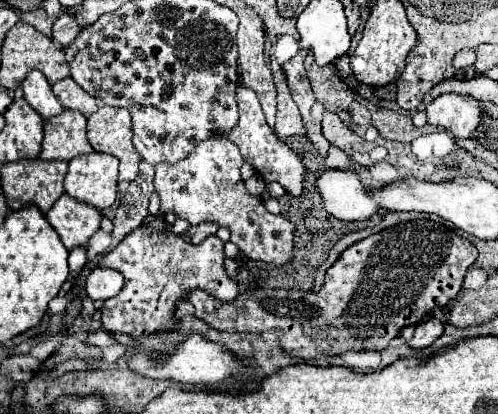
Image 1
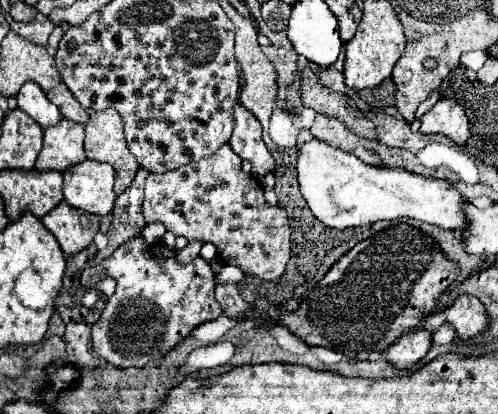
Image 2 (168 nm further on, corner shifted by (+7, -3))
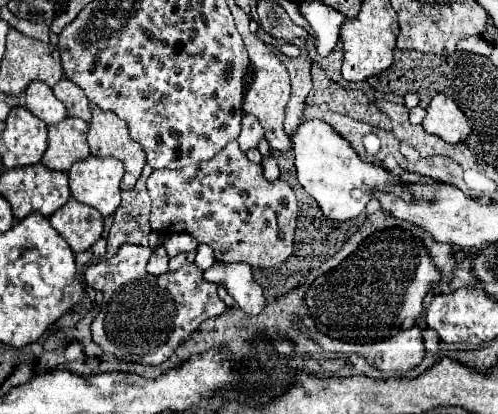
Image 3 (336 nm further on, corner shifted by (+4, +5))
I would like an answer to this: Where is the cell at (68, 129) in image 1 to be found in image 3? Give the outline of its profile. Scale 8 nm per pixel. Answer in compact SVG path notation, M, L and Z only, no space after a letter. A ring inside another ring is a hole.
M71 116L61 120L59 124L49 126L49 146L45 150L43 164L49 170L67 172L71 164L85 160L89 156L87 130L87 122Z

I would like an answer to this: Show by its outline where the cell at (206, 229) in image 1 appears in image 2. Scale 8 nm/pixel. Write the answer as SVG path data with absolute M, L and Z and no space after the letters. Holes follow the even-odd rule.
M192 240L192 242L188 242L188 246L186 246L184 250L178 250L178 254L176 254L178 262L182 262L182 264L192 262L192 260L200 254L200 248L202 248L200 240Z

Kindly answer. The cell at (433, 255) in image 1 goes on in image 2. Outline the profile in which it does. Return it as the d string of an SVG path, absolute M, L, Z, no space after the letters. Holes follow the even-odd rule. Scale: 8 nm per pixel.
M402 222L346 252L312 288L312 300L302 302L298 310L286 310L266 298L256 298L246 318L266 328L284 326L308 346L332 348L348 358L360 358L366 350L384 352L404 332L414 330L436 308L440 294L458 274L460 268L436 248L430 234Z

